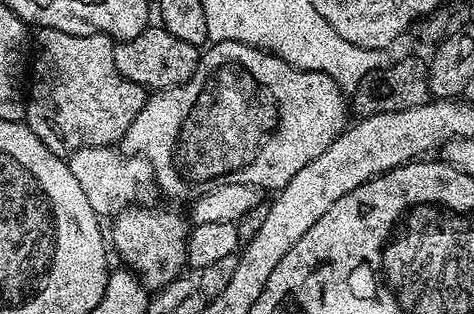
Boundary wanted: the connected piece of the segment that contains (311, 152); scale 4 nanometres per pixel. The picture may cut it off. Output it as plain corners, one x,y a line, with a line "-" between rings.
219,41
211,44
199,56
196,75
192,75
192,79
188,79
188,83
171,89
160,89
147,96
140,115
136,115
136,119
132,119
132,127
128,127
128,131
122,136
120,149
127,155
144,157
152,167
157,188
163,189
168,196
175,197
178,201
193,202
208,191
212,191
216,187
224,187
228,183
248,183
256,186
259,191
267,191
266,189
277,191
285,187
288,179
292,179
292,175
296,175
296,171
300,171
300,167
308,167
308,163
312,163
312,159
316,159
316,155
324,155
324,151
328,151
331,143
339,137
343,129
347,128
346,109
348,113
347,94
336,82
328,79
328,75
324,75
320,71
297,69
274,53
254,49
251,45
245,45
239,41

